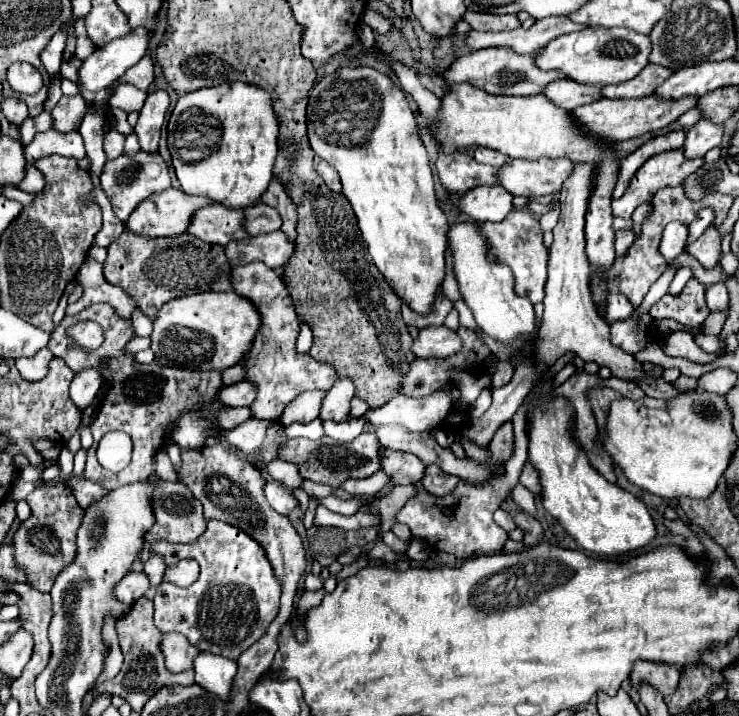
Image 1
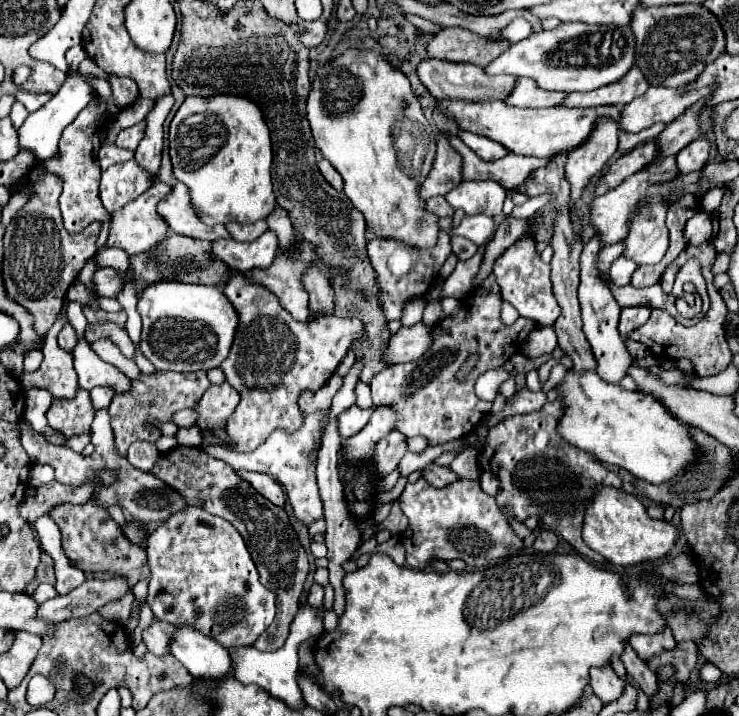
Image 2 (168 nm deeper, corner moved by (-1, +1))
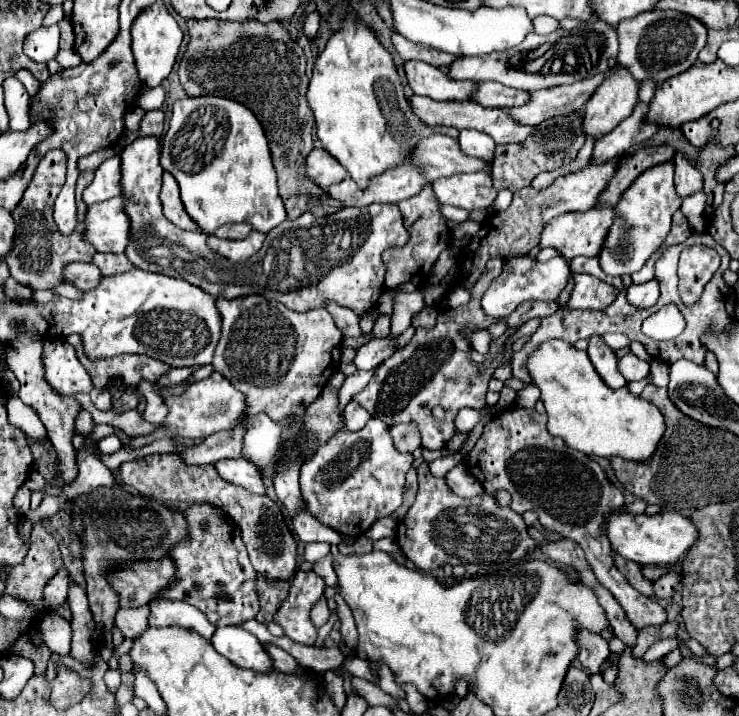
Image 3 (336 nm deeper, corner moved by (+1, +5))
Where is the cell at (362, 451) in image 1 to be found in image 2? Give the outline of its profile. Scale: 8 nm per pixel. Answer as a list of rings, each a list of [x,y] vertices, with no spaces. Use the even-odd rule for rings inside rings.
[[[390,431],[384,439],[380,439],[380,443],[376,447],[376,459],[374,459],[374,467],[376,467],[378,475],[384,477],[384,475],[392,473],[398,467],[398,463],[406,451],[408,451],[406,435],[402,435],[400,431]]]

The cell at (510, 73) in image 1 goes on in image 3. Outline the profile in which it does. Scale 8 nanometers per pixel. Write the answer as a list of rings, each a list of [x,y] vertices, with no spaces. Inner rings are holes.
[[[406,61],[404,71],[416,95],[426,95],[436,101],[466,101],[478,89],[478,83],[450,79],[444,69],[424,61]]]

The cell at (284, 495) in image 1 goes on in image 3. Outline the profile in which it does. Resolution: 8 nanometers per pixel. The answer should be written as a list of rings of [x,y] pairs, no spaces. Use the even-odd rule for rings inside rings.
[[[246,459],[220,461],[220,463],[216,463],[216,471],[220,473],[222,479],[236,483],[236,485],[248,489],[250,493],[258,493],[258,495],[266,493],[266,483],[264,483],[262,473]]]

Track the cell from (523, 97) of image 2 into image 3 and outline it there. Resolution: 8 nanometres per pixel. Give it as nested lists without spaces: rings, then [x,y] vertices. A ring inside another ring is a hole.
[[[486,81],[480,83],[478,91],[476,91],[476,101],[484,107],[522,107],[530,101],[530,93],[528,91],[518,91],[512,87],[506,87],[502,83],[496,81]]]

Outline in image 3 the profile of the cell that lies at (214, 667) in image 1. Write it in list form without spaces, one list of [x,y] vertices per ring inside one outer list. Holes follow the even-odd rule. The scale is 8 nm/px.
[[[152,601],[150,611],[152,627],[182,627],[188,631],[196,631],[206,641],[210,641],[216,631],[216,627],[206,619],[206,615],[188,603]]]

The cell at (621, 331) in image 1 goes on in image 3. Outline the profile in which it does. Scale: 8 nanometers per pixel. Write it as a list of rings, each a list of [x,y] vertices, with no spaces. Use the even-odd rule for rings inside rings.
[[[652,279],[642,285],[630,285],[626,289],[626,299],[634,309],[648,309],[658,301],[658,293],[660,293],[658,283],[656,279]]]

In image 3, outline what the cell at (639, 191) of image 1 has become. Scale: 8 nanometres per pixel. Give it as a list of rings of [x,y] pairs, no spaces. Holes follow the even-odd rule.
[[[596,205],[596,207],[582,211],[582,213],[564,213],[564,215],[552,219],[552,223],[548,223],[548,227],[544,227],[540,245],[554,247],[558,253],[562,253],[568,259],[572,259],[576,255],[596,257],[604,247],[608,229],[612,227],[616,215],[618,215],[616,205]]]

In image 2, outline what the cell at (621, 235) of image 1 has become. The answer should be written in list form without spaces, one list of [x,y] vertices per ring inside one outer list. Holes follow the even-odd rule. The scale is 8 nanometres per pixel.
[[[618,257],[618,259],[612,263],[608,275],[610,275],[610,279],[612,279],[616,285],[628,285],[634,269],[636,269],[636,263],[634,263],[634,261],[624,259],[624,257]]]

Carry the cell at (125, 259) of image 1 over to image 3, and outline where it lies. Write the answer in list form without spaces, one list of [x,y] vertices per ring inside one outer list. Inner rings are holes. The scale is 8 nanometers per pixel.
[[[72,263],[64,269],[64,273],[66,273],[66,281],[76,283],[82,291],[90,291],[90,289],[98,287],[102,281],[100,269],[94,265],[88,265],[88,263],[86,265],[84,263]]]

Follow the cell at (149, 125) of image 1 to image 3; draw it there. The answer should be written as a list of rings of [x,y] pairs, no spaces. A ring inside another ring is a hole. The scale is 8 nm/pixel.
[[[138,137],[138,139],[134,139],[130,145],[126,145],[124,149],[122,149],[122,153],[120,153],[120,159],[122,159],[122,187],[124,187],[124,195],[130,195],[128,197],[128,201],[126,201],[126,211],[128,211],[128,217],[130,217],[130,223],[132,223],[132,229],[130,229],[130,243],[128,243],[128,249],[126,249],[126,257],[134,263],[134,267],[138,267],[138,269],[144,269],[144,271],[152,271],[152,273],[162,273],[162,275],[168,275],[168,277],[178,277],[178,279],[186,279],[188,283],[196,283],[196,287],[200,287],[202,291],[206,291],[206,293],[210,293],[210,295],[214,295],[214,297],[220,297],[220,295],[224,295],[224,297],[240,297],[240,295],[250,295],[250,293],[258,293],[258,295],[264,295],[264,297],[268,297],[268,299],[276,299],[276,301],[280,301],[282,305],[286,305],[288,309],[292,309],[292,311],[298,311],[298,313],[304,313],[304,311],[308,311],[308,309],[318,309],[318,307],[324,307],[324,303],[326,303],[326,299],[328,301],[336,301],[338,305],[342,305],[342,307],[348,307],[348,309],[352,309],[354,313],[362,313],[362,311],[366,311],[366,309],[372,309],[372,307],[376,307],[378,305],[378,299],[380,299],[380,295],[382,295],[382,291],[384,291],[384,263],[382,263],[382,259],[380,259],[380,255],[382,255],[382,251],[384,249],[388,249],[388,247],[396,247],[396,245],[404,245],[406,241],[408,241],[408,233],[404,231],[404,225],[402,225],[402,215],[400,215],[400,209],[398,209],[398,205],[394,205],[394,203],[372,203],[372,205],[366,205],[366,207],[362,207],[362,209],[356,209],[356,207],[344,207],[342,211],[338,211],[336,215],[330,215],[330,217],[324,217],[324,219],[314,219],[312,215],[308,215],[308,213],[304,213],[302,217],[298,217],[296,221],[286,221],[286,223],[282,223],[280,227],[276,227],[276,229],[272,229],[270,233],[268,233],[268,239],[266,239],[266,243],[262,245],[262,249],[258,251],[258,253],[254,253],[246,263],[234,263],[234,261],[230,261],[230,259],[226,259],[226,257],[222,257],[222,255],[218,255],[218,253],[214,253],[210,247],[208,247],[208,235],[206,233],[194,233],[194,231],[184,231],[184,229],[180,229],[180,227],[176,227],[174,223],[170,223],[164,215],[162,215],[162,207],[160,207],[160,201],[158,201],[158,193],[160,193],[160,187],[162,187],[162,173],[164,173],[164,169],[160,167],[160,145],[158,145],[158,139],[156,137]],[[314,225],[318,225],[318,227],[322,227],[322,229],[326,229],[326,243],[328,243],[328,247],[336,247],[336,259],[340,257],[342,259],[342,265],[338,265],[338,261],[336,261],[336,265],[334,267],[330,267],[326,273],[308,273],[308,271],[290,271],[290,269],[278,269],[280,265],[276,265],[276,261],[270,261],[270,253],[274,253],[276,255],[276,241],[284,235],[284,231],[294,231],[294,229],[310,229],[310,227],[314,227]]]

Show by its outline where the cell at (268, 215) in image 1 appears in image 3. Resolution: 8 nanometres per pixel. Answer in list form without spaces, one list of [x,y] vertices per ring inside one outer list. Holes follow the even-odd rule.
[[[236,223],[236,225],[224,225],[220,229],[214,231],[218,237],[224,239],[246,239],[252,233],[252,225],[250,223]]]

